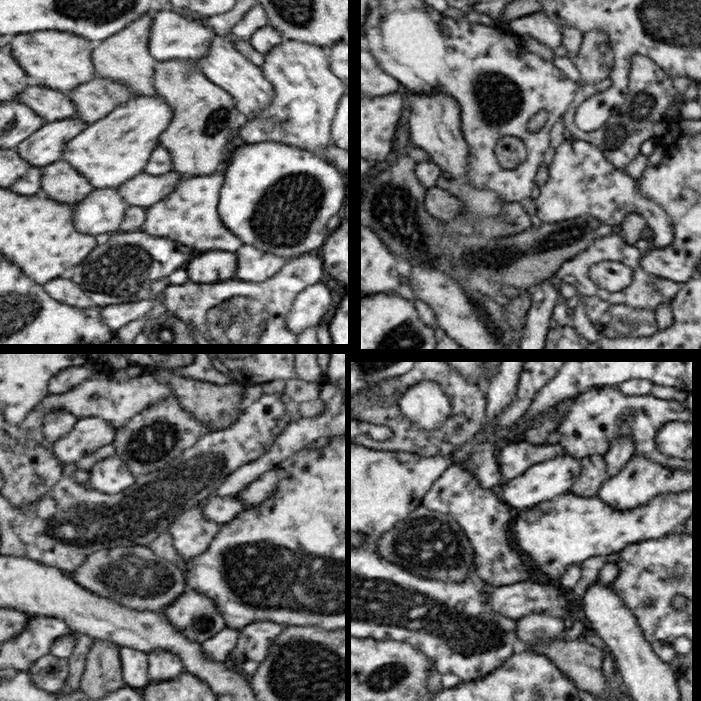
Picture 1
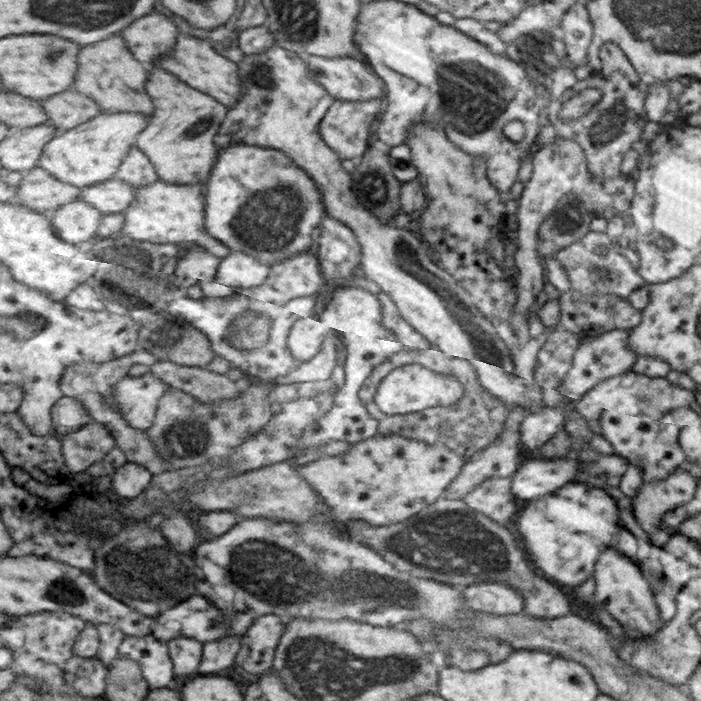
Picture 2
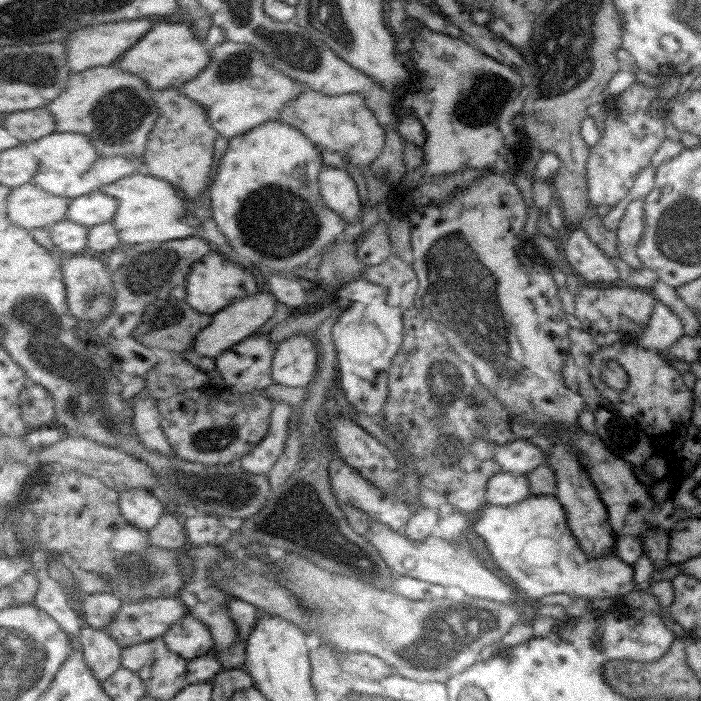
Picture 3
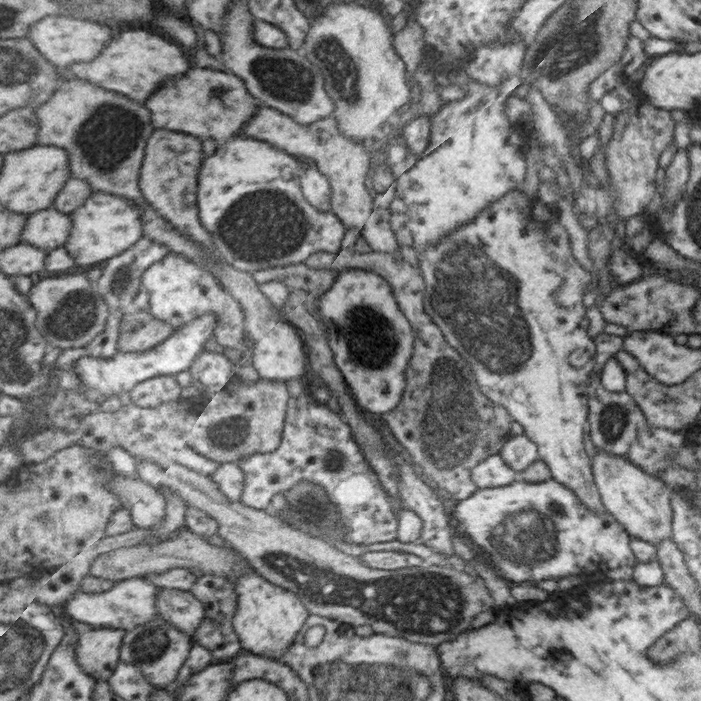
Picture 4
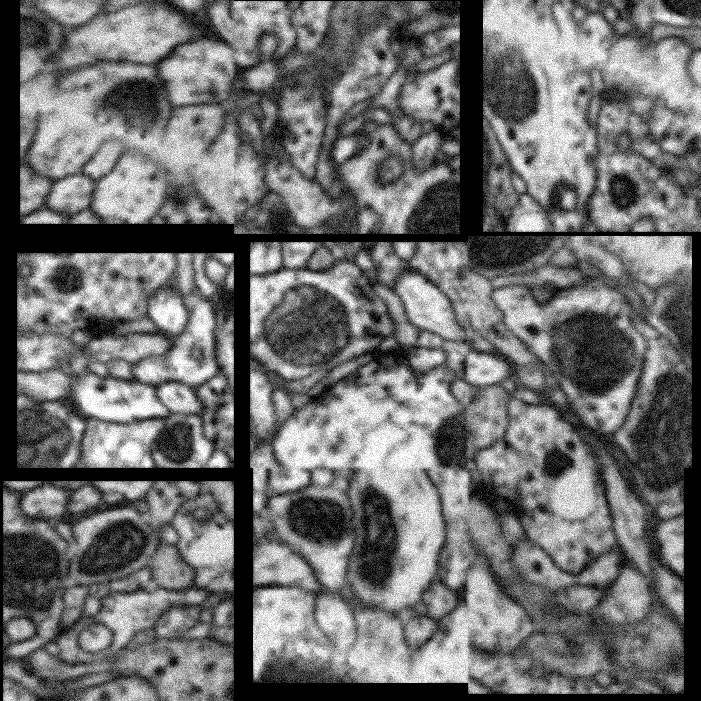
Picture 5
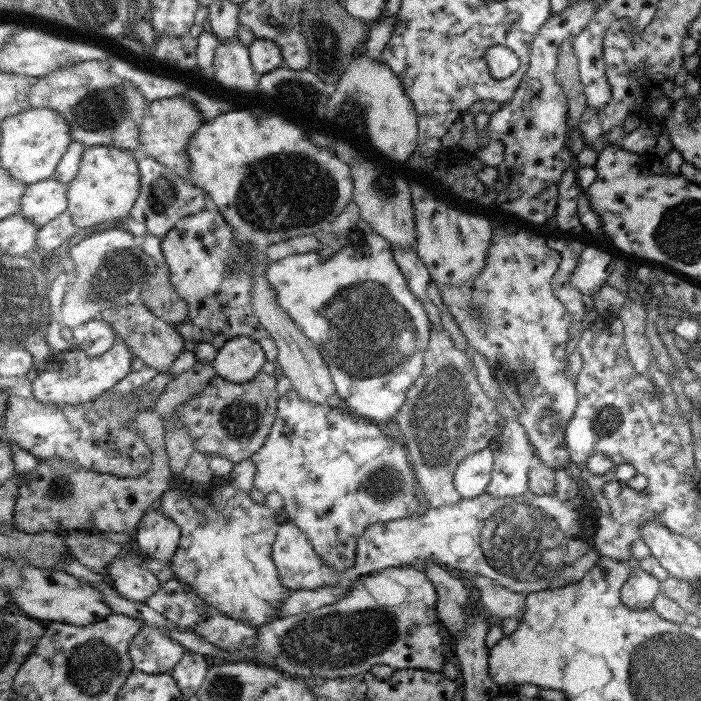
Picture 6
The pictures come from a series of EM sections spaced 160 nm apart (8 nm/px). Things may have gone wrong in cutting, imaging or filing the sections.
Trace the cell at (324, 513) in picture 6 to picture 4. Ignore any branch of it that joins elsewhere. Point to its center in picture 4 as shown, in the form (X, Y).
(317, 449)

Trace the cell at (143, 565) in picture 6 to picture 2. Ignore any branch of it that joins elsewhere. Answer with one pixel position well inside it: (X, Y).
(188, 653)

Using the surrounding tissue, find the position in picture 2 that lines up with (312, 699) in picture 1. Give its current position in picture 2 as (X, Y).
(331, 699)

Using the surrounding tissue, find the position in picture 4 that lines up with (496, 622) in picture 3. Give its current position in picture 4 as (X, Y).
(491, 590)

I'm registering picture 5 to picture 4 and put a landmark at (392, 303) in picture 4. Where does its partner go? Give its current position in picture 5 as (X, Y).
(618, 320)

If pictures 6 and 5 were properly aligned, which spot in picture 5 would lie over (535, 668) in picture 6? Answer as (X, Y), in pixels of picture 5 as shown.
(328, 446)

